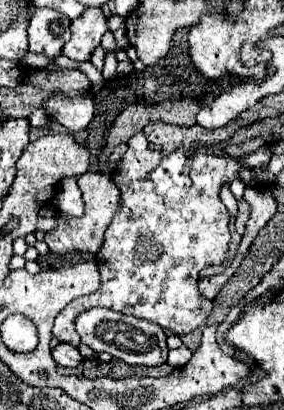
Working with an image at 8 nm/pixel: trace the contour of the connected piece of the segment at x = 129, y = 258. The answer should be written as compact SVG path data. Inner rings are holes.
M127 148L127 152L121 156L119 164L115 166L111 178L121 190L121 204L117 214L113 216L109 228L105 230L105 244L99 250L97 266L101 274L101 286L97 292L83 296L79 300L73 300L65 310L59 312L53 324L53 338L57 342L69 342L77 349L81 343L80 336L75 332L75 314L93 308L103 306L121 314L129 314L135 318L145 318L155 324L159 324L165 330L173 330L177 334L193 332L199 328L209 314L213 312L213 302L203 298L199 294L197 282L199 272L211 264L223 264L227 256L229 246L229 212L225 204L219 198L219 190L223 184L233 180L243 180L241 170L247 168L243 162L235 158L223 158L213 154L195 154L189 162L187 178L183 178L181 186L161 186L151 176L153 170L161 164L163 154L151 148L135 150Z

